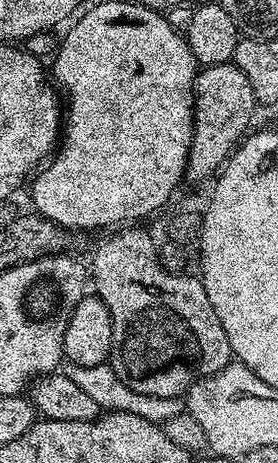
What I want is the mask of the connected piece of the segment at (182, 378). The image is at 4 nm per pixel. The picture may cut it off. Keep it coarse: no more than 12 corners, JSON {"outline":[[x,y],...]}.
{"outline":[[133,224],[93,254],[127,388],[181,398],[233,358],[200,277]]}

